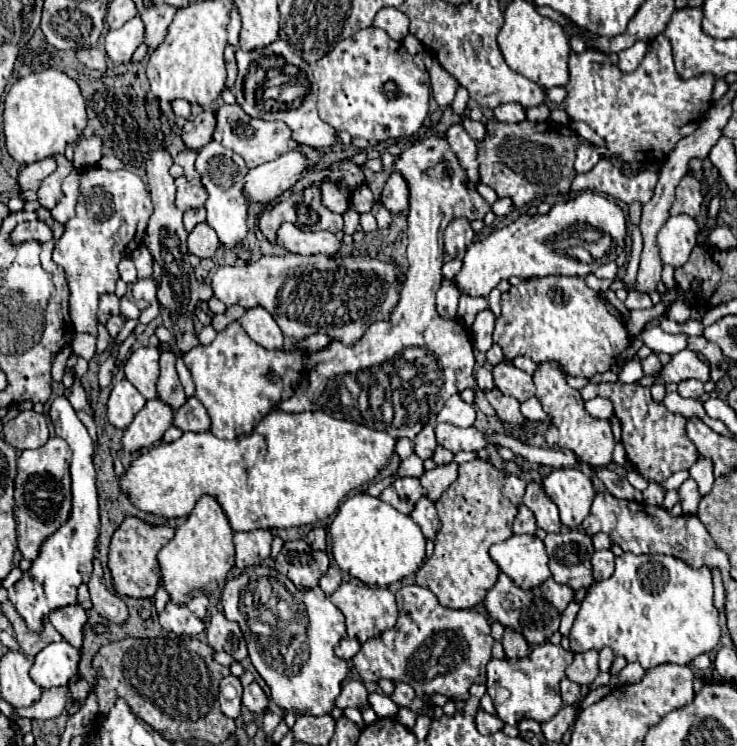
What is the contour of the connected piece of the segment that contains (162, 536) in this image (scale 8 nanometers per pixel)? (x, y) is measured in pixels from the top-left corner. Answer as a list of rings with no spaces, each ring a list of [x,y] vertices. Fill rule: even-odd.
[[[127,516],[121,526],[115,530],[113,538],[111,538],[111,548],[109,548],[109,570],[111,570],[111,578],[113,578],[113,588],[117,590],[117,594],[121,596],[129,596],[129,598],[153,598],[157,588],[159,588],[159,580],[161,580],[161,568],[157,562],[157,552],[173,538],[175,528],[169,524],[163,526],[151,526],[141,518],[133,518]]]

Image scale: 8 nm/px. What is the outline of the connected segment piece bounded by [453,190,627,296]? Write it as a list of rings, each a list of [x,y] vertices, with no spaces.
[[[590,190],[577,192],[557,202],[547,214],[523,214],[513,224],[471,244],[463,268],[453,280],[463,294],[489,296],[501,280],[511,276],[587,276],[619,256],[625,246],[625,230],[625,214],[608,196]]]

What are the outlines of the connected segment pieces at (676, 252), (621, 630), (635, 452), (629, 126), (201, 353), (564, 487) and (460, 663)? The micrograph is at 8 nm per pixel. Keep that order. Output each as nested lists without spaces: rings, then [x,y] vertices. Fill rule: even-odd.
[[[671,216],[657,234],[661,262],[681,268],[697,242],[697,220],[691,216]]]
[[[625,552],[621,558],[615,560],[615,572],[611,578],[599,580],[589,588],[569,634],[573,652],[587,652],[591,648],[601,650],[603,646],[609,646],[613,648],[615,656],[625,656],[627,662],[641,662],[645,670],[665,662],[689,664],[695,656],[717,648],[719,638],[721,638],[719,610],[713,604],[713,580],[711,570],[707,566],[691,568],[689,564],[675,556],[665,554],[635,556],[631,552]]]
[[[639,382],[589,383],[581,390],[581,396],[585,401],[600,396],[613,402],[615,416],[619,418],[623,428],[621,444],[627,452],[627,460],[647,482],[665,482],[671,474],[679,470],[689,470],[697,462],[699,452],[695,444],[689,442],[689,436],[685,432],[687,418],[669,412],[663,402],[655,402],[647,386],[641,386]]]
[[[659,34],[655,40],[649,42],[649,48],[645,52],[643,62],[637,66],[635,72],[621,72],[607,54],[599,50],[587,50],[581,54],[571,54],[569,58],[569,84],[565,86],[567,96],[561,102],[561,108],[569,114],[571,120],[583,120],[589,124],[601,138],[605,138],[607,148],[615,152],[619,158],[627,162],[655,162],[665,160],[665,156],[675,148],[675,144],[681,140],[679,130],[689,124],[695,116],[705,116],[705,112],[711,108],[711,92],[715,84],[715,76],[697,76],[693,80],[681,80],[675,74],[673,56],[671,56],[671,44],[669,40]]]
[[[231,322],[225,330],[217,332],[217,338],[207,344],[207,346],[195,346],[191,348],[187,354],[183,354],[183,362],[187,366],[187,370],[193,376],[195,382],[195,396],[197,400],[205,406],[209,418],[211,418],[211,428],[209,432],[217,438],[225,438],[225,440],[233,440],[241,434],[249,434],[253,432],[253,428],[269,414],[275,410],[277,404],[281,404],[283,400],[289,400],[295,390],[301,386],[303,382],[303,370],[305,366],[305,356],[307,350],[305,348],[295,348],[295,350],[267,350],[263,346],[259,346],[257,342],[253,342],[247,332],[241,328],[239,322]]]
[[[559,468],[543,480],[543,488],[559,506],[561,522],[567,528],[579,528],[595,498],[591,478],[579,468]]]
[[[403,586],[397,594],[399,618],[397,624],[379,636],[367,640],[359,654],[355,654],[353,664],[359,670],[361,678],[367,682],[377,682],[379,678],[405,680],[417,692],[423,694],[445,694],[453,700],[467,700],[471,684],[485,684],[485,666],[491,660],[493,636],[489,630],[489,620],[477,610],[453,610],[439,604],[435,594],[423,586]]]

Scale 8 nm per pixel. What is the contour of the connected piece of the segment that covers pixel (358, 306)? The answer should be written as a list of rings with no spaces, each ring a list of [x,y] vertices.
[[[359,252],[345,256],[261,256],[255,262],[219,268],[211,286],[215,288],[215,298],[227,306],[263,306],[275,318],[285,336],[301,340],[323,332],[345,346],[355,346],[371,324],[389,320],[401,292],[399,268],[395,262],[377,260]]]

